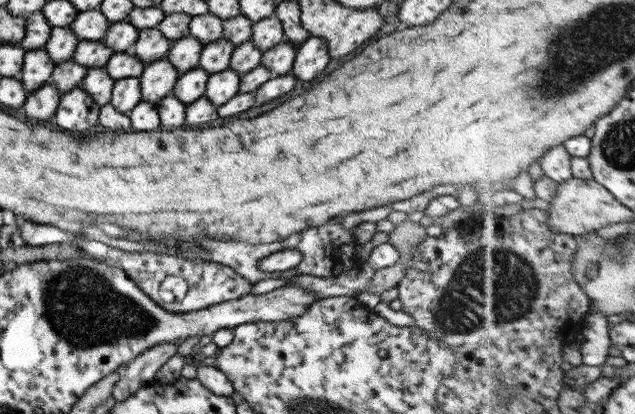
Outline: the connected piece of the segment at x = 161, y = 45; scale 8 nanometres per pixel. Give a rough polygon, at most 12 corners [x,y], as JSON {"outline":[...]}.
{"outline":[[155,28],[138,32],[129,52],[144,66],[164,58],[171,41]]}

